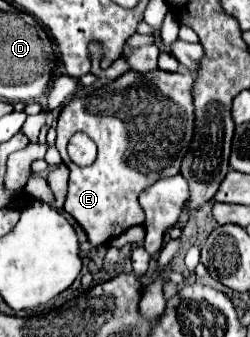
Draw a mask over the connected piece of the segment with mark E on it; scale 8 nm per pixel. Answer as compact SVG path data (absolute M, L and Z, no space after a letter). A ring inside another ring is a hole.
M128 71L116 81L100 87L86 97L72 97L58 117L56 147L62 161L70 167L68 195L64 209L84 227L92 245L104 245L110 239L124 233L128 227L144 223L144 211L138 205L138 193L154 185L162 177L174 177L180 173L180 163L194 137L194 99L192 99L194 77L190 73L166 73L152 71L152 77ZM74 133L86 133L98 145L98 157L90 167L76 167L66 155L66 145Z

